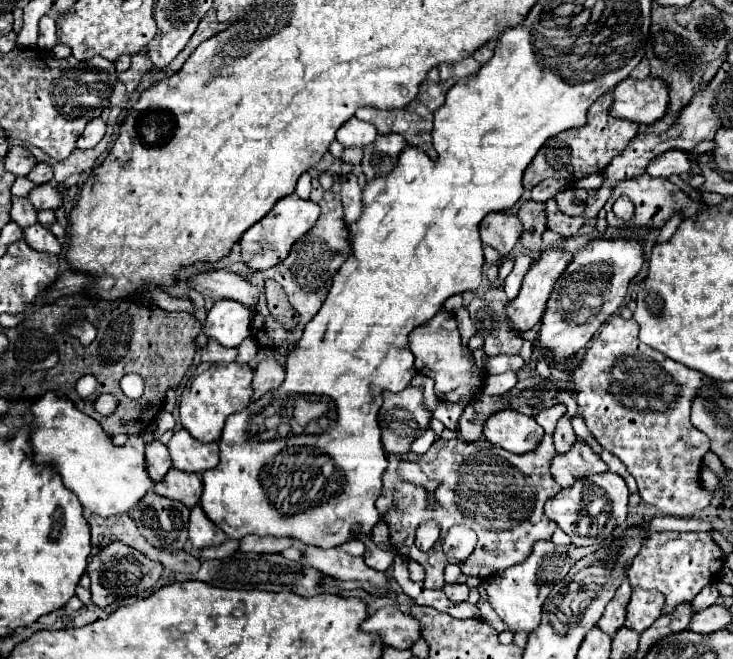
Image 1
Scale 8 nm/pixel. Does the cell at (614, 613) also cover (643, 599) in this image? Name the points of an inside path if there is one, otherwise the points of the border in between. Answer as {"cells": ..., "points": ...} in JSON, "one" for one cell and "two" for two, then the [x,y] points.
{"cells":"two","points":[[624,627],[626,609],[632,594],[632,587]]}

